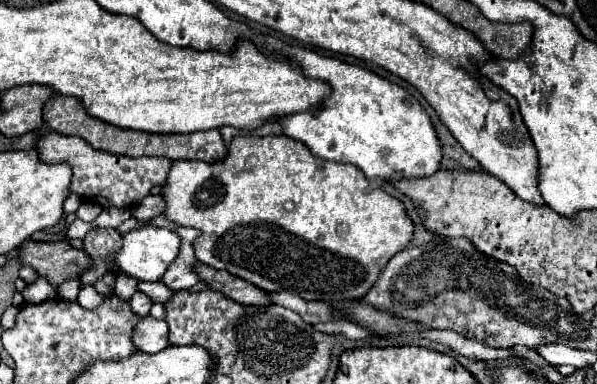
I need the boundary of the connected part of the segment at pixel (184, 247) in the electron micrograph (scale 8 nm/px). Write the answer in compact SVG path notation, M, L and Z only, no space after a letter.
M179 226L177 234L181 238L179 256L175 258L175 262L169 266L167 274L163 276L163 284L167 284L173 290L189 290L191 286L199 282L199 276L195 272L197 258L193 250L193 242L199 238L199 230Z

